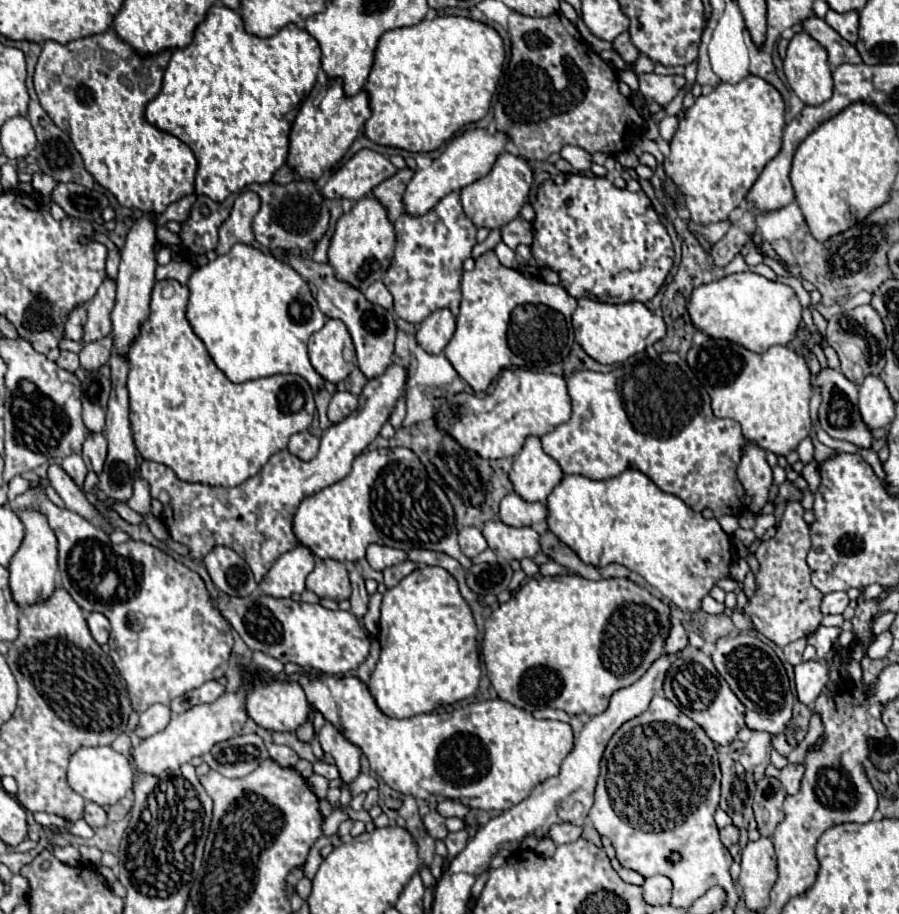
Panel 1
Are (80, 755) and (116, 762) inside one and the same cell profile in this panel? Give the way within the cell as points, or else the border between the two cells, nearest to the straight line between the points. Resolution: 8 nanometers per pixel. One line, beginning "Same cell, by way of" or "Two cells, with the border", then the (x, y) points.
Same cell, by way of (98, 764)

